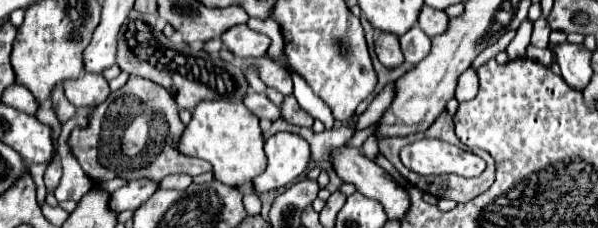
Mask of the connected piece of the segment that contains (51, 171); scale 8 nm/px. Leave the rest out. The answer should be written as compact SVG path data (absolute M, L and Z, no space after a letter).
M55 159L55 161L49 163L49 167L45 171L45 187L47 187L47 191L55 191L59 181L61 181L61 161Z

